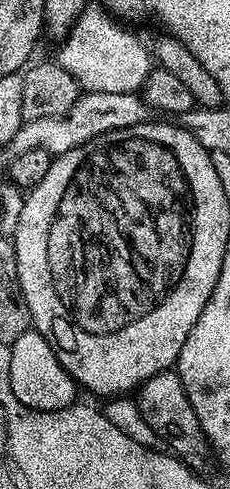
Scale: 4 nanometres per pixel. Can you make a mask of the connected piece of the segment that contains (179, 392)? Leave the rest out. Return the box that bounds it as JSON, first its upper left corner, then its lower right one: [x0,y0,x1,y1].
[135,369,211,473]

